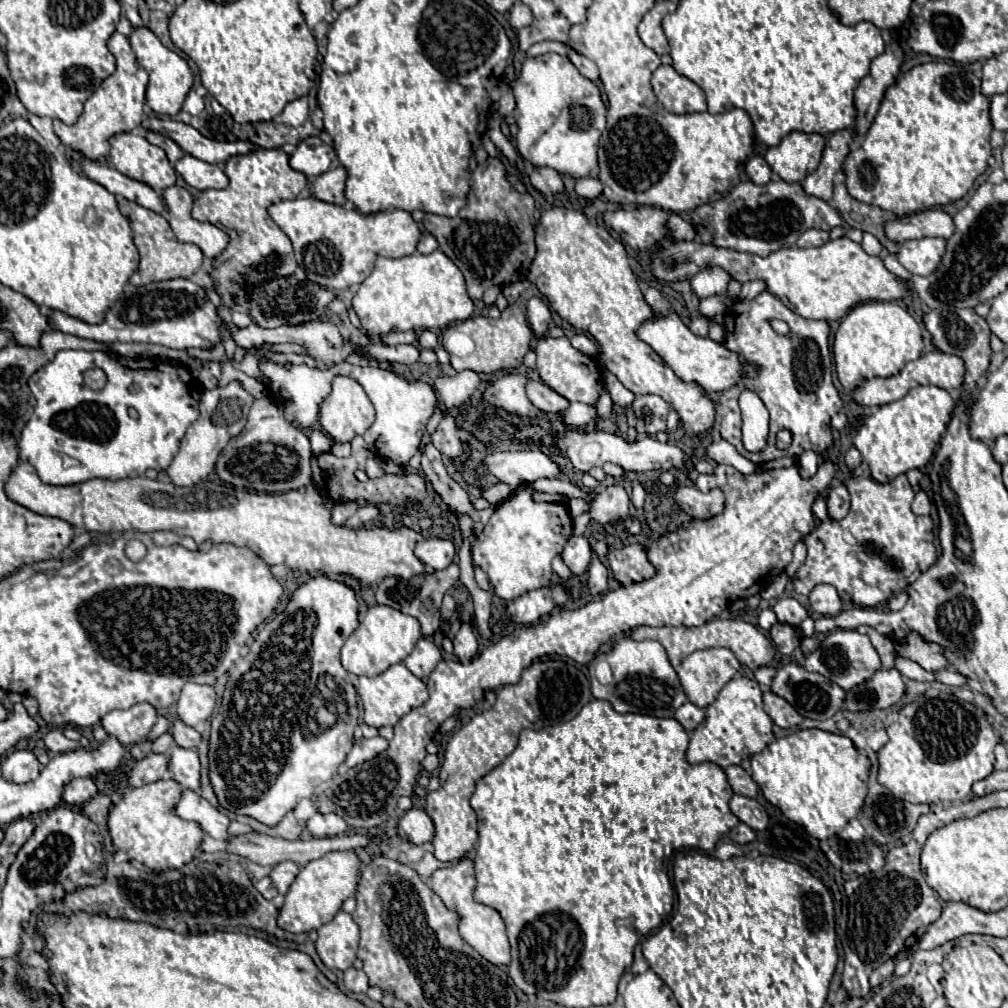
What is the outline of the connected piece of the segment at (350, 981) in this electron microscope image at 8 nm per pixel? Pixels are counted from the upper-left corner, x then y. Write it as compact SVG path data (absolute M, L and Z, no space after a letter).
M348 968L344 972L344 984L350 992L366 992L368 990L368 976L362 970Z

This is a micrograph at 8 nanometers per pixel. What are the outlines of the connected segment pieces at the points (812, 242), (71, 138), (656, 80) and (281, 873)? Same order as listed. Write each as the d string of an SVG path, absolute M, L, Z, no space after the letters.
M806 230L806 232L798 238L796 246L800 246L800 248L824 246L828 240L830 240L830 236L828 236L828 232L824 232L824 230Z
M114 32L108 40L108 48L116 58L116 70L112 76L108 76L100 88L84 102L84 110L76 124L66 126L60 120L54 120L54 132L58 134L62 146L68 150L78 150L90 160L106 160L110 144L108 138L118 132L128 132L140 126L142 122L142 108L146 102L146 84L148 84L148 72L138 64L132 46L128 42L128 36Z
M660 66L652 74L652 88L658 102L674 114L706 112L704 92L686 76L678 74L672 66Z
M280 862L280 864L276 864L272 868L270 878L274 880L278 892L286 894L288 888L290 888L290 884L292 884L292 880L296 878L296 874L298 874L298 864L296 862Z

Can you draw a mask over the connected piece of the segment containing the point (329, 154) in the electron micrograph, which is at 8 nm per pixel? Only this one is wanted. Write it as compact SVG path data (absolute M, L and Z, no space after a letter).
M310 136L296 146L290 156L290 166L306 176L318 176L334 164L334 158L336 152L330 144L326 144L320 136Z

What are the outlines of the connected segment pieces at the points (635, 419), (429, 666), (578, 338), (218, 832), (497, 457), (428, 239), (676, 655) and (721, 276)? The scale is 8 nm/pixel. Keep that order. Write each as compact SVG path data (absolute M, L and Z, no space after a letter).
M656 394L636 396L628 408L628 426L636 428L638 434L654 436L656 432L666 430L666 416L670 408L672 406Z
M422 637L418 640L418 644L414 646L412 654L404 660L404 666L420 680L428 678L428 674L432 674L432 670L436 668L436 664L442 660L442 654L438 650L438 646L434 644L430 638Z
M574 334L572 338L570 338L570 342L572 342L572 346L578 350L578 352L582 352L582 354L586 354L586 356L598 356L598 346L596 346L596 342L594 340L590 340L588 336L584 336L584 334Z
M182 790L182 796L176 804L176 814L184 820L192 820L200 824L200 828L210 834L214 840L228 840L230 834L226 832L230 820L212 808L208 800L198 796L194 790Z
M514 450L486 454L484 466L500 482L522 486L538 478L554 478L560 474L558 466L542 450Z
M424 234L422 236L422 240L418 242L418 254L430 254L432 250L436 250L438 248L438 242L436 242L436 238L432 236L432 234Z
M715 618L698 626L698 628L686 628L686 626L660 626L660 628L654 628L654 626L638 626L632 630L630 638L636 638L636 640L646 640L646 638L656 638L668 652L668 660L672 662L672 666L680 664L680 660L696 650L704 650L704 648L728 648L734 652L734 656L744 664L748 666L750 670L754 670L754 666L766 666L772 662L774 658L774 644L772 640L768 642L768 638L758 632L756 626L740 620L740 618Z
M714 266L714 268L704 268L700 270L692 280L690 280L690 288L694 292L694 296L698 300L702 298L710 298L710 296L716 296L716 294L726 294L726 288L728 288L728 282L730 282L730 276Z

